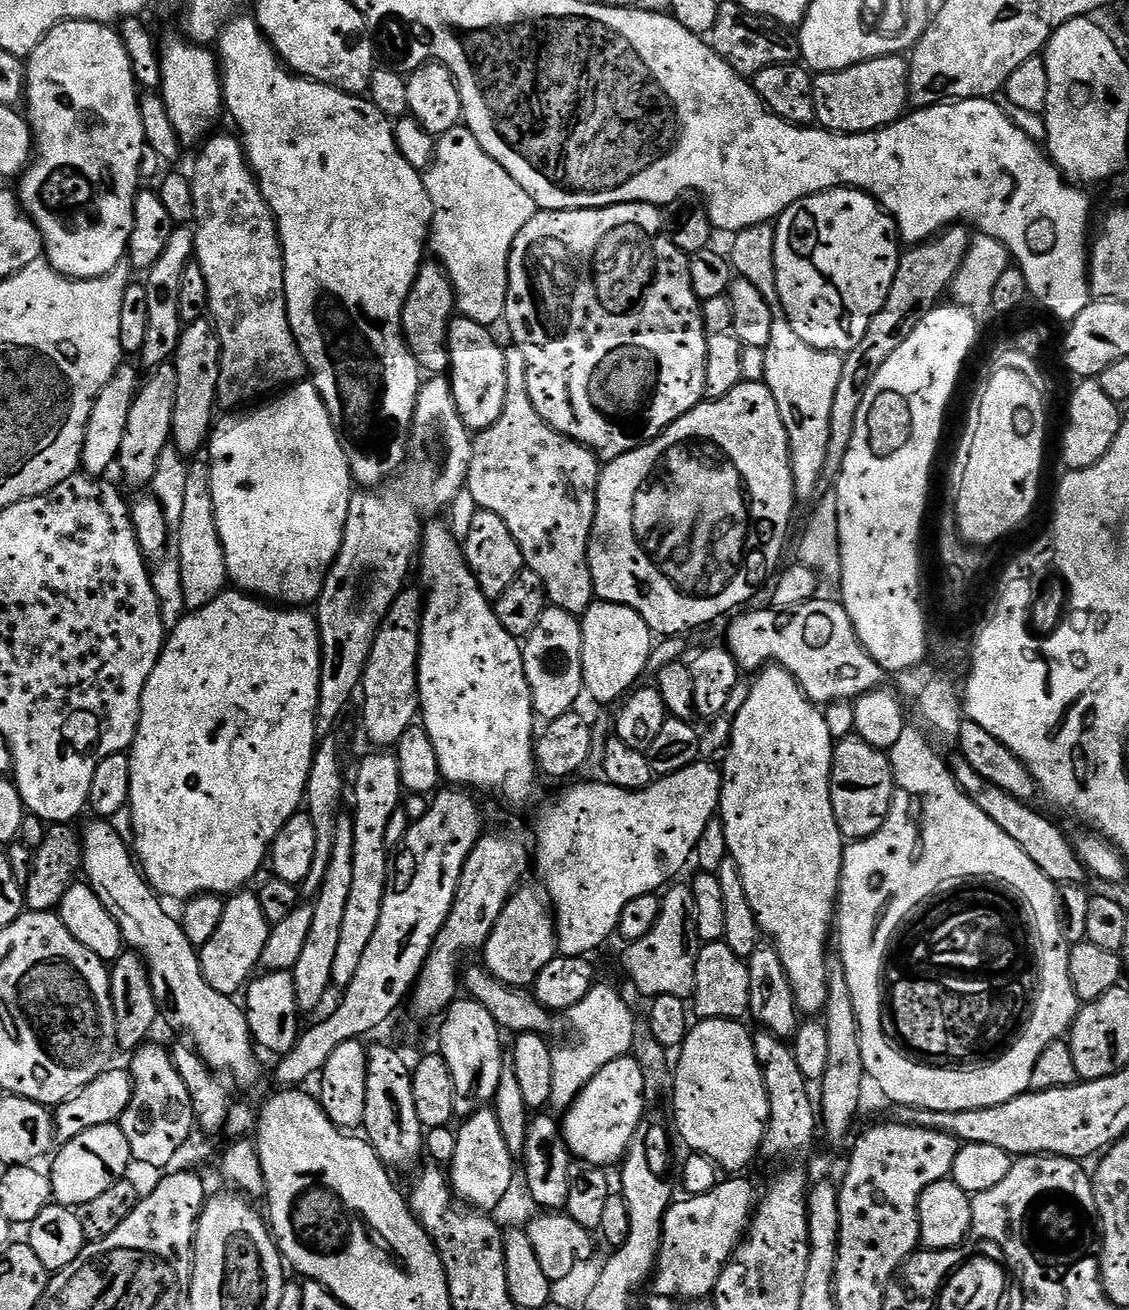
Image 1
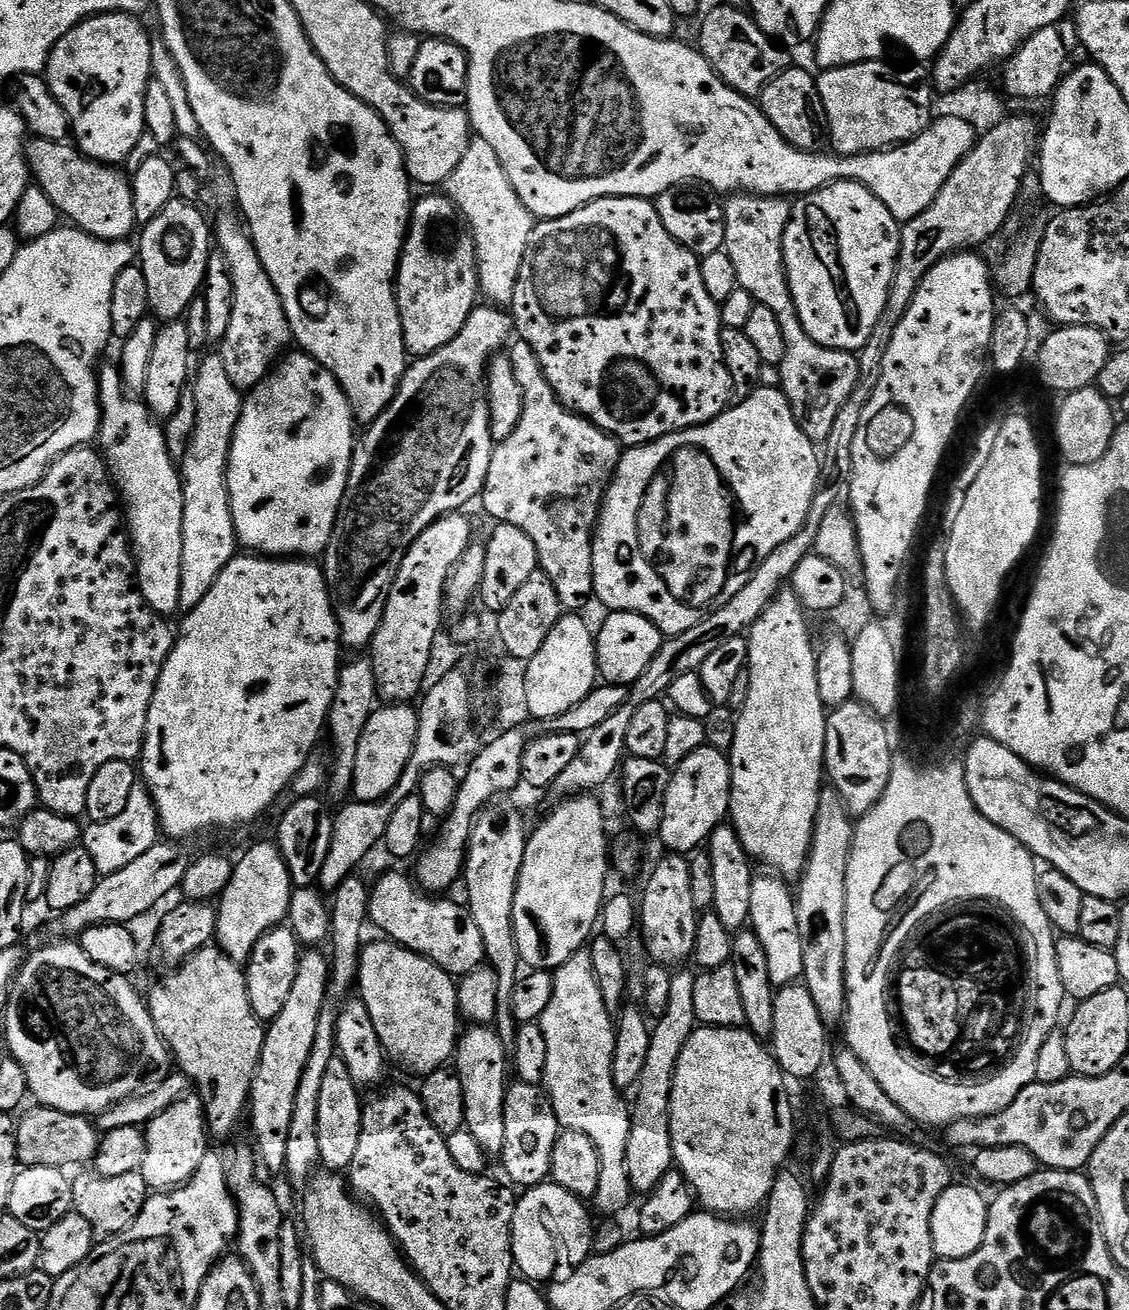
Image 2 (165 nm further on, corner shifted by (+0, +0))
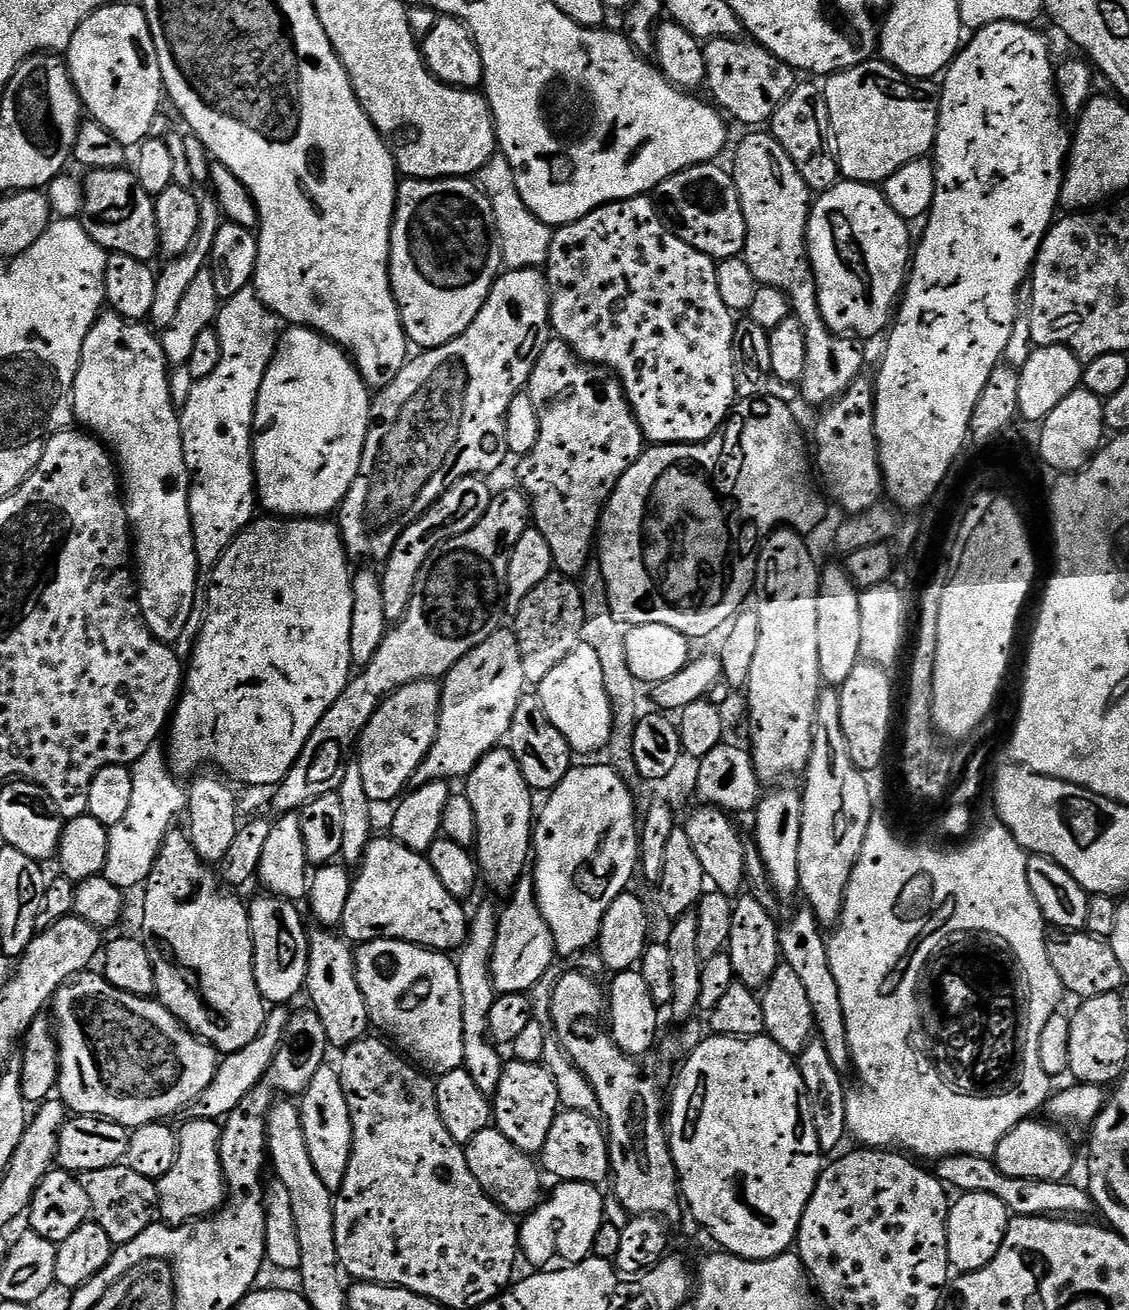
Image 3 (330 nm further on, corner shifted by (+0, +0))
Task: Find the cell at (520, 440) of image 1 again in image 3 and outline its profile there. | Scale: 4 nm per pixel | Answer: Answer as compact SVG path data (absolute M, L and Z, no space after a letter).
M559 338L549 339L542 350L528 379L526 391L534 402L534 410L538 410L540 430L534 450L530 450L530 454L519 461L518 484L530 501L534 527L540 531L542 538L546 538L546 542L550 542L555 571L580 578L590 563L588 555L591 552L593 555L600 518L608 499L612 497L612 491L618 486L622 474L626 474L626 470L630 470L632 463L644 453L644 432L632 413L619 376L601 365L582 360L571 346Z

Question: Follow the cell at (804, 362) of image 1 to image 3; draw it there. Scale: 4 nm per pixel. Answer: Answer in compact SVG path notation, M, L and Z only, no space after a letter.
M752 130L748 137L736 148L730 171L732 180L738 190L738 198L742 202L742 218L746 218L746 242L742 259L746 266L750 266L754 278L766 288L777 288L786 294L790 303L791 315L802 322L802 330L806 330L806 374L802 374L798 391L804 395L808 404L827 406L856 381L865 371L864 352L859 348L855 339L844 334L837 334L830 330L822 318L822 310L818 300L818 286L812 262L808 257L808 215L812 213L814 196L806 186L802 174L798 174L798 166L782 150L782 146L768 130Z

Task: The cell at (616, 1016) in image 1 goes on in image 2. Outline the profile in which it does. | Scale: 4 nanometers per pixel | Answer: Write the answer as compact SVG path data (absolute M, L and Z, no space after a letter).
M585 954L569 958L563 966L555 969L556 993L550 998L550 1006L539 1018L542 1034L546 1034L546 1091L552 1100L554 1114L561 1129L578 1134L586 1134L598 1150L598 1162L602 1162L602 1171L598 1178L598 1190L594 1205L604 1218L619 1217L619 1212L628 1208L634 1197L634 1189L627 1170L626 1146L630 1142L630 1126L633 1109L623 1100L621 1089L616 1087L612 1077L614 1050L616 1049L616 1024L614 1016L608 1013L608 1004L604 1001L604 992L600 989L600 980L596 977L596 964Z

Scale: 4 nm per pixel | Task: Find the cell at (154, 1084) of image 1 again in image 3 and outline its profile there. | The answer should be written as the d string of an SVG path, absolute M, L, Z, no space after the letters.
M188 1120L185 1128L179 1129L178 1158L174 1166L160 1180L156 1181L156 1189L160 1195L158 1216L161 1221L170 1224L186 1224L201 1216L210 1216L226 1199L224 1187L224 1171L220 1161L221 1125L215 1120Z

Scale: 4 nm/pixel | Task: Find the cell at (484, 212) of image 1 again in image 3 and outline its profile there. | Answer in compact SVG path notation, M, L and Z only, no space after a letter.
M502 154L492 156L490 162L486 162L486 166L479 172L478 183L488 195L488 201L494 210L502 246L503 267L508 270L543 269L548 262L553 229L538 219L526 206L526 202L522 202L522 194L518 194L518 182L514 182L514 170L506 157Z

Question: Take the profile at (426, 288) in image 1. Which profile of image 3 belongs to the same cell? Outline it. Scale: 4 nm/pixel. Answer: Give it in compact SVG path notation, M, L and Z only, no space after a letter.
M408 178L397 187L388 267L392 273L392 293L396 296L396 305L400 307L404 332L415 347L417 344L417 349L446 346L446 342L463 334L466 326L478 318L497 276L501 275L503 262L494 210L479 183L468 178Z

